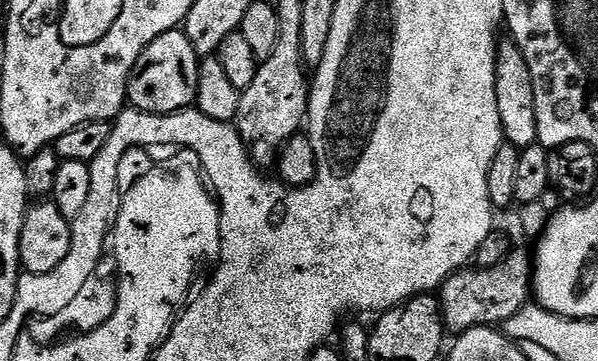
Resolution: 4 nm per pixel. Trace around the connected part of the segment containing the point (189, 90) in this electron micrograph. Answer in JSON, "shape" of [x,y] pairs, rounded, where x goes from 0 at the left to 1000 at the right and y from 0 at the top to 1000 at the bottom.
{"shape":[[[303,78],[268,97],[227,163],[227,186],[221,186],[221,208],[211,244],[212,283],[234,307],[247,307],[261,319],[299,313],[304,302],[319,299],[331,274],[331,222],[334,161],[328,130],[314,108]]]}

